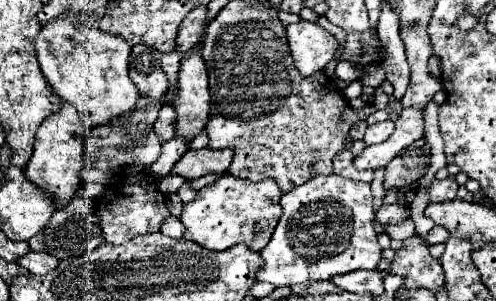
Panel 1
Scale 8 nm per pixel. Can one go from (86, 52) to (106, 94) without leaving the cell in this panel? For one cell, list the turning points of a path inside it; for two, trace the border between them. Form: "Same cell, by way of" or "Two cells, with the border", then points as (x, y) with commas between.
Same cell, by way of (89, 75)

